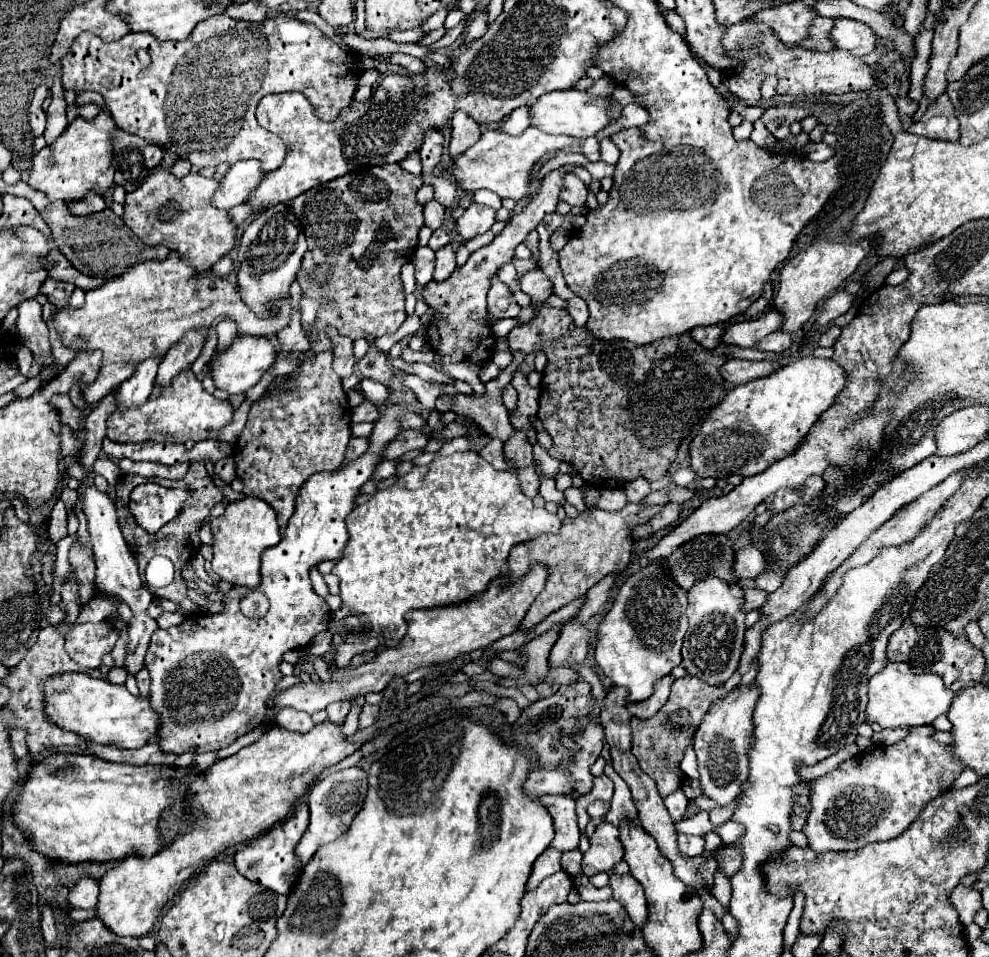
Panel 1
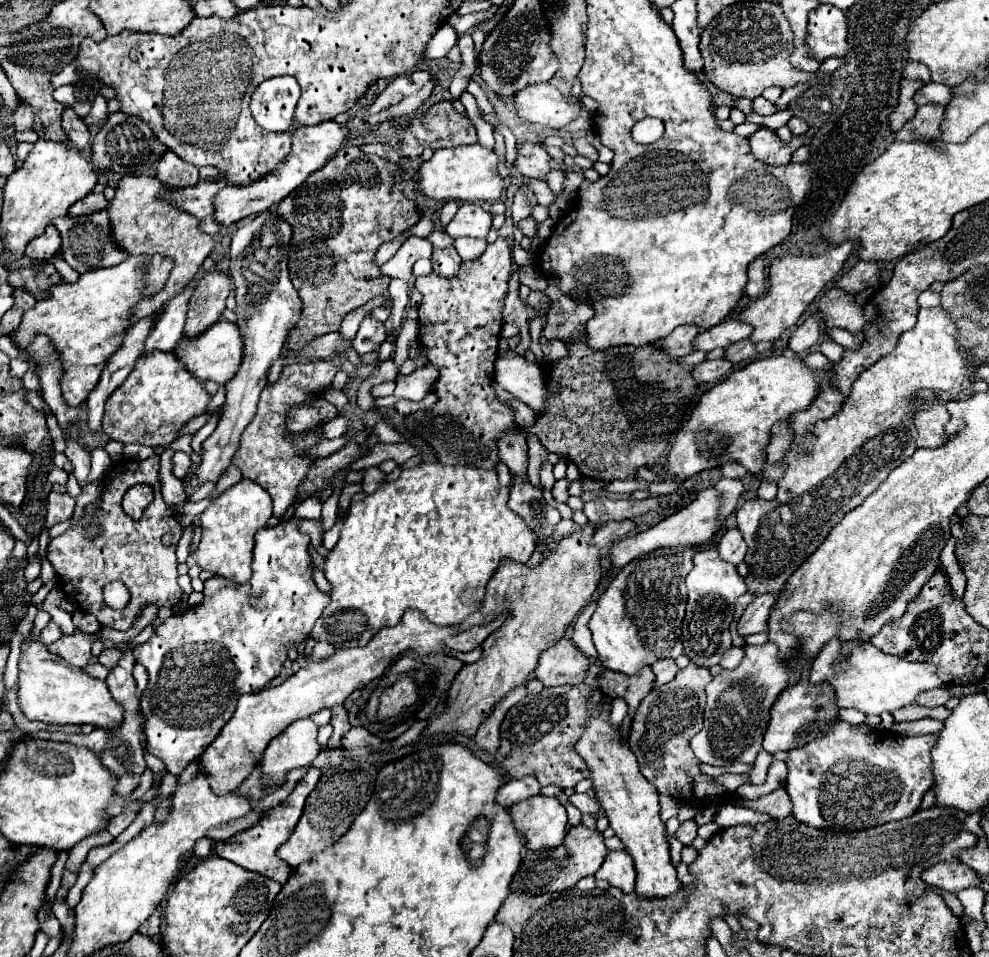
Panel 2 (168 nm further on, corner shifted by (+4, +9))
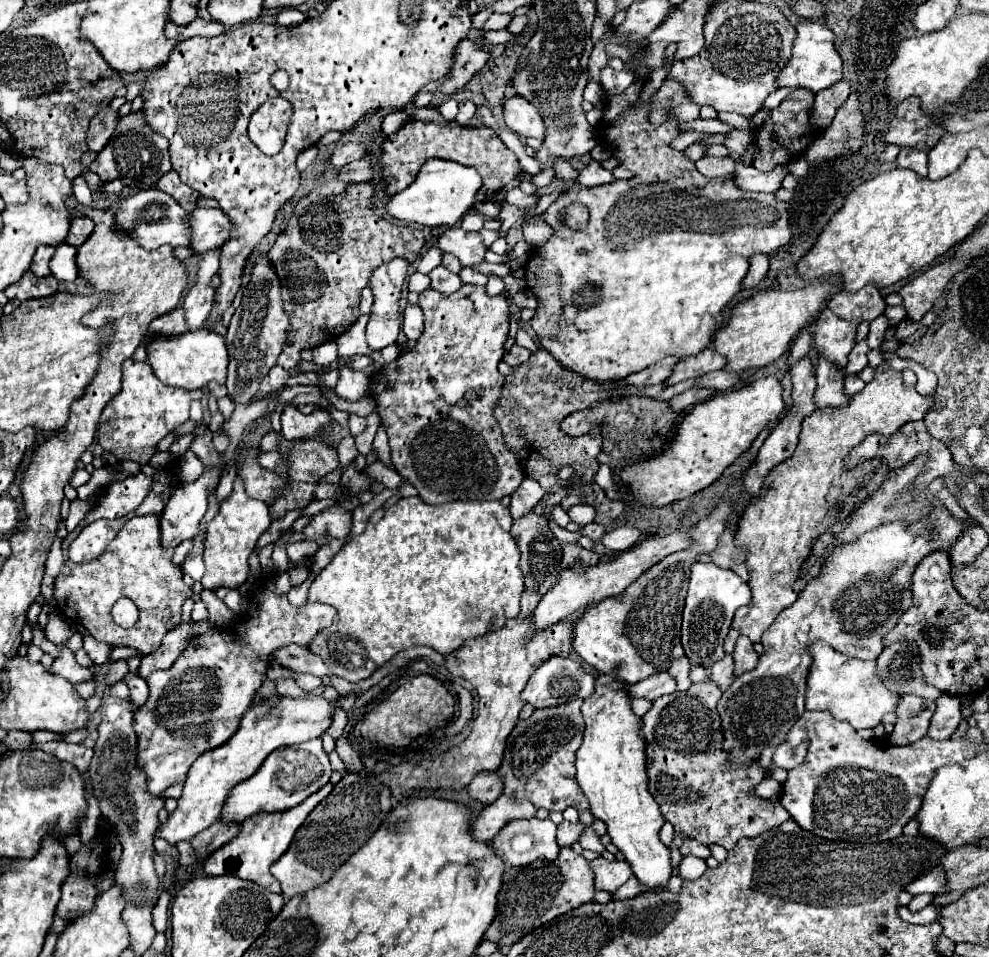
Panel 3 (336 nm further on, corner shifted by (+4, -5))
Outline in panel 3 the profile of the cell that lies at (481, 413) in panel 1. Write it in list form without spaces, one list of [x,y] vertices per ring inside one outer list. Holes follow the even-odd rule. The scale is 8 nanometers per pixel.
[[[525,477],[525,479],[521,481],[521,485],[517,487],[517,491],[511,495],[511,505],[509,505],[511,517],[513,517],[513,519],[523,517],[527,511],[531,511],[531,509],[541,501],[541,497],[543,497],[545,493],[547,493],[547,491],[541,489],[541,485],[539,485],[535,479]]]

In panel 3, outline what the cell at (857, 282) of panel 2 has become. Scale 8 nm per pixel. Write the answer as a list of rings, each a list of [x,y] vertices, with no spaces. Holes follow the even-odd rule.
[[[867,283],[863,289],[851,293],[851,291],[839,291],[835,293],[827,307],[839,315],[841,319],[859,319],[859,321],[873,321],[877,315],[885,311],[885,301],[879,293],[879,289],[873,283]]]

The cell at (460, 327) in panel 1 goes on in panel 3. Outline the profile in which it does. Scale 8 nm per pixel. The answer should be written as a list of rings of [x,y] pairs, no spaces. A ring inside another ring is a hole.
[[[463,285],[459,291],[455,291],[453,295],[445,295],[441,291],[433,291],[433,289],[427,289],[425,293],[419,295],[419,307],[425,315],[425,331],[423,335],[417,339],[417,347],[415,351],[407,351],[407,353],[401,353],[399,359],[395,363],[391,363],[389,367],[383,367],[375,373],[375,377],[371,377],[371,393],[377,397],[377,409],[379,409],[379,415],[381,415],[381,423],[387,427],[387,435],[389,435],[389,447],[391,447],[391,461],[393,461],[393,467],[397,469],[397,473],[415,485],[419,497],[425,501],[425,503],[431,503],[431,505],[437,505],[437,503],[445,503],[449,499],[487,499],[487,501],[493,501],[493,499],[501,499],[505,495],[511,495],[521,479],[525,477],[523,475],[523,469],[521,469],[521,463],[517,459],[517,455],[513,455],[513,451],[509,451],[505,447],[505,441],[503,441],[503,435],[501,435],[501,429],[497,427],[497,419],[493,419],[493,407],[497,407],[497,399],[501,397],[501,383],[505,383],[503,375],[497,371],[497,365],[503,357],[503,345],[507,341],[507,333],[509,333],[509,315],[511,315],[511,301],[505,293],[499,293],[499,295],[489,295],[485,291],[485,287],[477,287],[477,285]]]

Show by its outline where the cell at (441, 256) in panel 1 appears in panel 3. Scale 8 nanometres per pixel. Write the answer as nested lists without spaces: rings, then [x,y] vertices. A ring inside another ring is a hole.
[[[443,265],[435,267],[431,273],[429,273],[429,279],[431,279],[431,287],[437,289],[437,291],[443,291],[443,293],[455,293],[457,289],[461,289],[461,279],[459,275],[451,273],[449,269],[445,269]]]

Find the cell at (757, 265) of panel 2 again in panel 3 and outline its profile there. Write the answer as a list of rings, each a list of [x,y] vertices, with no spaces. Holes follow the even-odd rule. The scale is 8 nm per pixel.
[[[755,255],[755,257],[751,259],[751,267],[749,267],[749,271],[747,271],[745,279],[743,279],[743,287],[745,287],[745,289],[757,287],[759,281],[765,277],[767,267],[769,267],[767,257],[765,257],[765,255]]]

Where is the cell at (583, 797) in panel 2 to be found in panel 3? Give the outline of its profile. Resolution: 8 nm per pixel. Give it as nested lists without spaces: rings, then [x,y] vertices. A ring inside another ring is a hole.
[[[563,821],[559,825],[559,829],[557,829],[557,843],[559,843],[559,847],[571,847],[579,839],[583,829],[585,829],[585,825],[581,821],[579,823]]]

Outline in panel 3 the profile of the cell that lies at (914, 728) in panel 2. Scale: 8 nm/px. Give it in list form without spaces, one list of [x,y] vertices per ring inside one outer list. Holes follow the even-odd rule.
[[[941,695],[935,703],[937,703],[937,709],[935,709],[935,715],[931,719],[927,737],[933,737],[937,741],[949,739],[955,733],[959,721],[963,719],[961,717],[961,711],[959,711],[961,701],[959,701],[959,697]]]

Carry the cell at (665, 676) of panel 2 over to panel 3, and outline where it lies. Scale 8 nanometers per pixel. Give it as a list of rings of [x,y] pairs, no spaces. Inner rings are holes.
[[[681,657],[677,659],[671,667],[669,667],[669,675],[673,675],[673,679],[677,681],[677,691],[685,691],[689,689],[691,681],[689,681],[689,659]]]

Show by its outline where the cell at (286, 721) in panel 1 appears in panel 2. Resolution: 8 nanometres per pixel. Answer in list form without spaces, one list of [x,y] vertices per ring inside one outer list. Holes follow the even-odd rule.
[[[301,719],[301,721],[291,723],[283,733],[279,733],[275,739],[271,739],[265,749],[265,755],[261,759],[261,773],[269,781],[265,781],[263,785],[265,787],[285,785],[287,773],[297,767],[309,767],[311,761],[319,755],[319,751],[321,751],[321,747],[317,743],[317,725],[311,719]]]

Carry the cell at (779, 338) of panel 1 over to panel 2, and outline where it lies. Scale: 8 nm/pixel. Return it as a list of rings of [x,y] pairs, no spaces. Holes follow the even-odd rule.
[[[743,339],[743,341],[739,341],[739,343],[733,343],[733,345],[729,345],[727,349],[725,349],[725,359],[727,361],[731,361],[733,365],[739,365],[741,361],[745,361],[745,359],[749,359],[749,357],[753,357],[755,355],[755,345],[751,343],[751,339]]]

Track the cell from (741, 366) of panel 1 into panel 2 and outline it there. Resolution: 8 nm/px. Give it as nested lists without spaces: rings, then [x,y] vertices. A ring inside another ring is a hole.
[[[717,359],[717,361],[703,361],[703,363],[699,363],[699,365],[695,365],[693,367],[693,379],[697,381],[697,383],[717,383],[717,381],[721,381],[727,373],[729,373],[729,369],[731,369],[733,365],[729,363],[729,361],[725,361],[725,359]]]

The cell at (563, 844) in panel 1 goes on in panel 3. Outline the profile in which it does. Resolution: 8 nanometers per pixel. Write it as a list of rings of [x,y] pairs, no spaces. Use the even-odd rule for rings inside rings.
[[[515,819],[497,833],[493,847],[513,867],[529,865],[537,859],[553,861],[559,855],[555,831],[557,825],[551,819]]]

